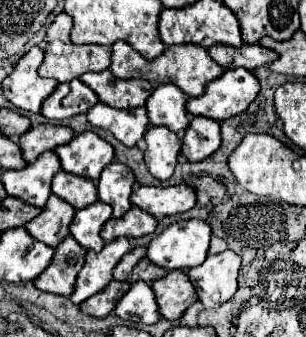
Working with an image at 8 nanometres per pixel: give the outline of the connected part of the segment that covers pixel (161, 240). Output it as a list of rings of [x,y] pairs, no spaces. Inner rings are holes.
[[[177,221],[159,233],[147,247],[147,257],[169,271],[191,269],[205,261],[211,227],[205,221]]]

